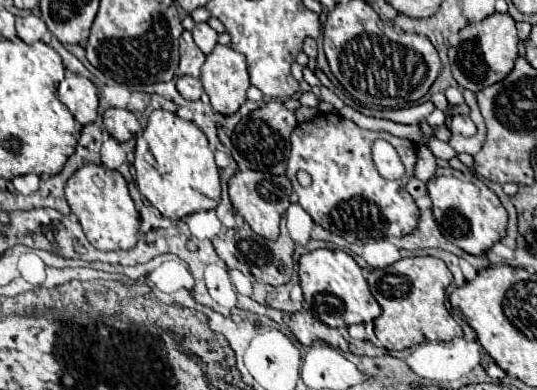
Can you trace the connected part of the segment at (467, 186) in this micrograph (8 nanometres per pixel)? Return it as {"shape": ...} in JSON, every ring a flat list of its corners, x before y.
{"shape":[[442,175,432,177,428,181,428,195,432,199,432,213,436,217,436,223,442,231,442,235,458,245,460,249,482,255,490,245,498,243,506,233,506,209,502,207,500,199,476,177,470,179,458,179,454,175]]}

